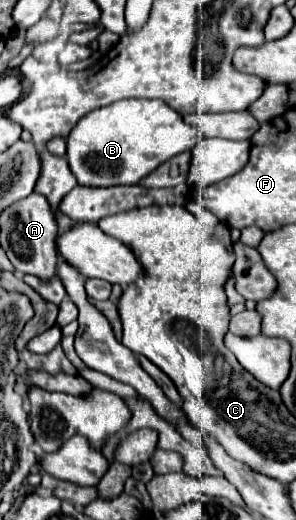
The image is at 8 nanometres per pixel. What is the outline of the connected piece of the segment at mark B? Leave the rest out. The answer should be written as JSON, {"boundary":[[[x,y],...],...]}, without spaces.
{"boundary":[[[119,100],[105,108],[97,108],[85,114],[67,136],[67,162],[81,186],[117,186],[117,184],[139,184],[143,176],[155,170],[161,162],[171,156],[193,148],[201,140],[195,128],[187,126],[173,108],[161,100]]]}

